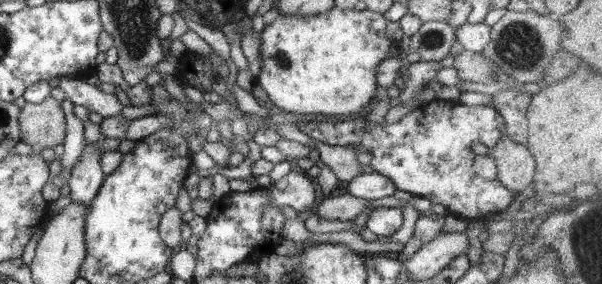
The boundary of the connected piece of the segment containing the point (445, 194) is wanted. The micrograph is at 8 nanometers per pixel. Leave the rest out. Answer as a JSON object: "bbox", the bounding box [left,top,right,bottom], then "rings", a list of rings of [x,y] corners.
{"bbox":[298,99,515,221],"rings":[[[434,99],[422,103],[406,113],[399,121],[387,123],[383,120],[367,131],[364,129],[369,110],[355,118],[340,121],[298,121],[298,129],[330,146],[348,147],[356,153],[367,151],[372,156],[371,171],[390,179],[401,191],[430,200],[432,204],[444,205],[447,215],[470,221],[488,221],[496,213],[504,212],[515,201],[515,193],[504,188],[497,179],[495,160],[486,151],[495,147],[505,133],[506,123],[492,106],[462,105],[458,101]]]}

